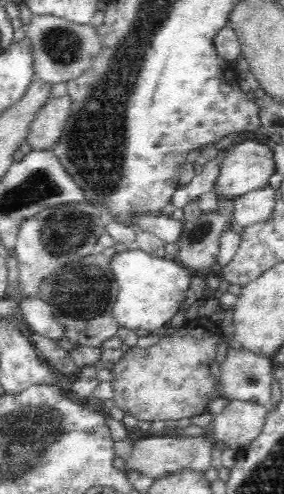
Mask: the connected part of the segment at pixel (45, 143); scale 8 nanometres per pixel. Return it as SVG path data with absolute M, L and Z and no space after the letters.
M54 96L40 109L27 136L34 150L50 150L58 142L71 114L71 96Z

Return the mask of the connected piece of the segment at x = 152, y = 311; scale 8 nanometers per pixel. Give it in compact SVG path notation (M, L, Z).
M137 248L118 253L111 263L115 282L119 284L119 293L113 305L118 329L126 328L139 334L159 334L170 325L184 305L192 272L176 260L152 256Z

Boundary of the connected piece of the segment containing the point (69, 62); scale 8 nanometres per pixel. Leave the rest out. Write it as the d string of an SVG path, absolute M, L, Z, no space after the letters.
M32 14L24 28L32 53L34 77L50 84L67 83L80 76L100 48L100 39L91 24L78 25L51 14Z

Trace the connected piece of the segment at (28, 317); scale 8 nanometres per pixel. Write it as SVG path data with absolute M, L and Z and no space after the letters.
M20 296L18 299L19 319L22 319L31 333L39 336L58 339L63 336L64 326L58 324L52 314L50 305L39 296Z

